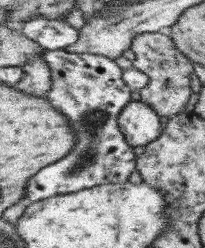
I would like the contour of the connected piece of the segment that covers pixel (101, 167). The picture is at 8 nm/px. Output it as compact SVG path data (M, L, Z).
M45 49L44 58L53 72L53 86L48 99L72 123L75 147L60 163L54 163L30 179L30 187L22 204L28 206L56 195L76 193L112 183L128 183L137 170L137 156L120 127L120 115L132 99L130 87L122 79L122 71L114 59L94 53L70 53Z

